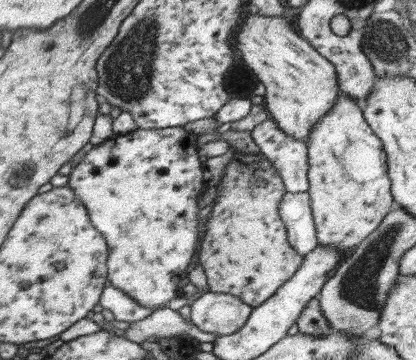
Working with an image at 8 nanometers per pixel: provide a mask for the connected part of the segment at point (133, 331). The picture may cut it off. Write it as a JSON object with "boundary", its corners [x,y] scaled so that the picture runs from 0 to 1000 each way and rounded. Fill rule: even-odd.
{"boundary":[[[404,853],[375,858],[361,878],[315,897],[315,908],[300,917],[300,931],[317,950],[346,950],[349,944],[380,944],[382,939],[409,939],[433,925],[452,925],[486,950],[517,950],[517,928],[490,922],[471,911],[466,894],[447,892],[421,861]]]}

